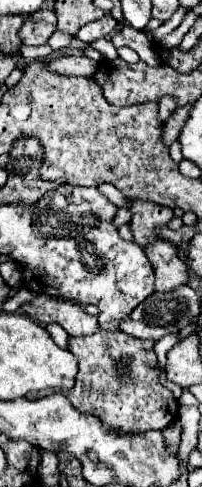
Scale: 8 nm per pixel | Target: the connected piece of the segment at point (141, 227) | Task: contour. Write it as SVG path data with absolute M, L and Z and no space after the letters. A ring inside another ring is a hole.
M134 200L130 210L132 210L130 224L132 224L132 232L134 232L134 242L140 244L142 248L146 248L154 240L158 240L156 228L166 226L174 218L172 208L166 208L166 206L154 204L154 202Z

